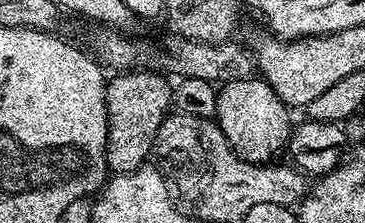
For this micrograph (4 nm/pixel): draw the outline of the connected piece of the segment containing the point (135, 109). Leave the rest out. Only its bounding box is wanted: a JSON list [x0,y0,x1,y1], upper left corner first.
[106,69,174,173]

